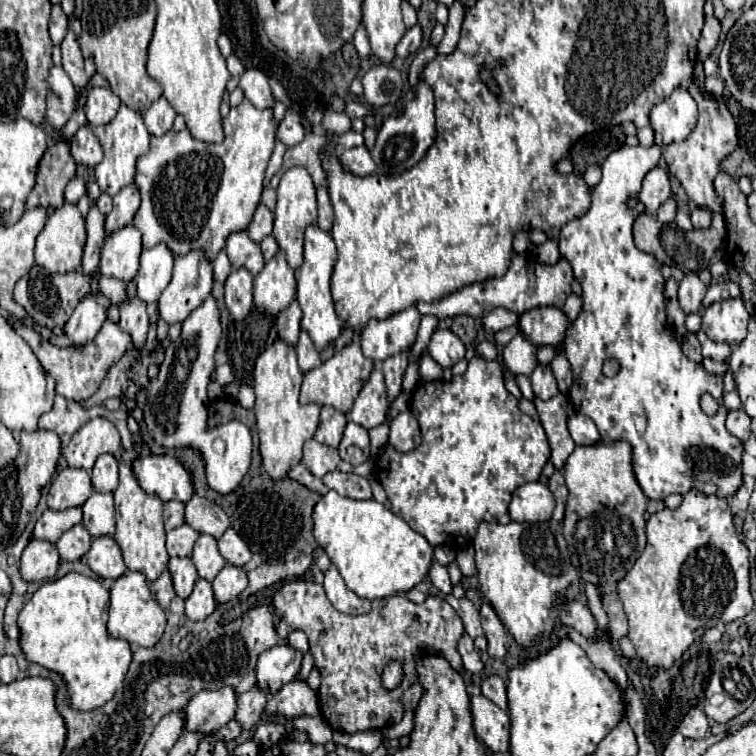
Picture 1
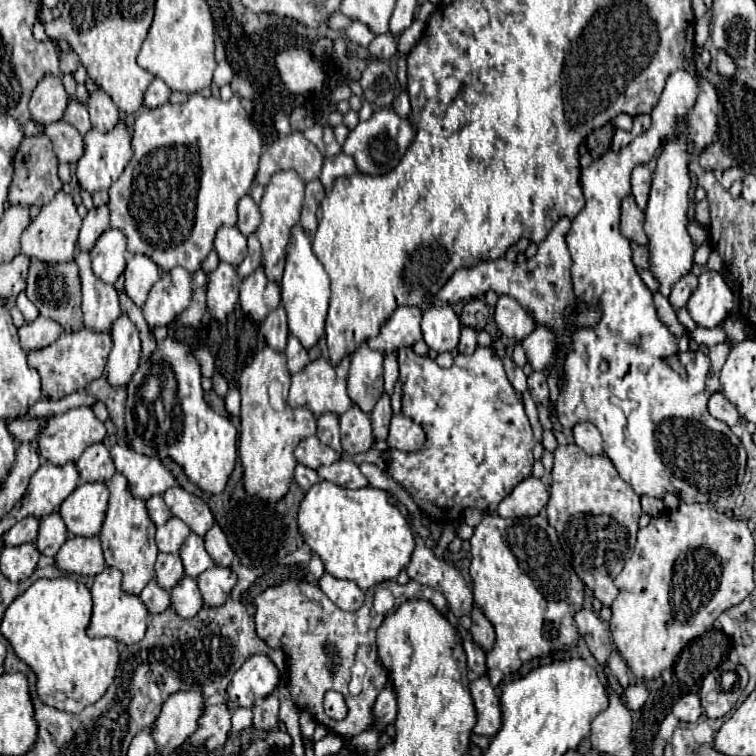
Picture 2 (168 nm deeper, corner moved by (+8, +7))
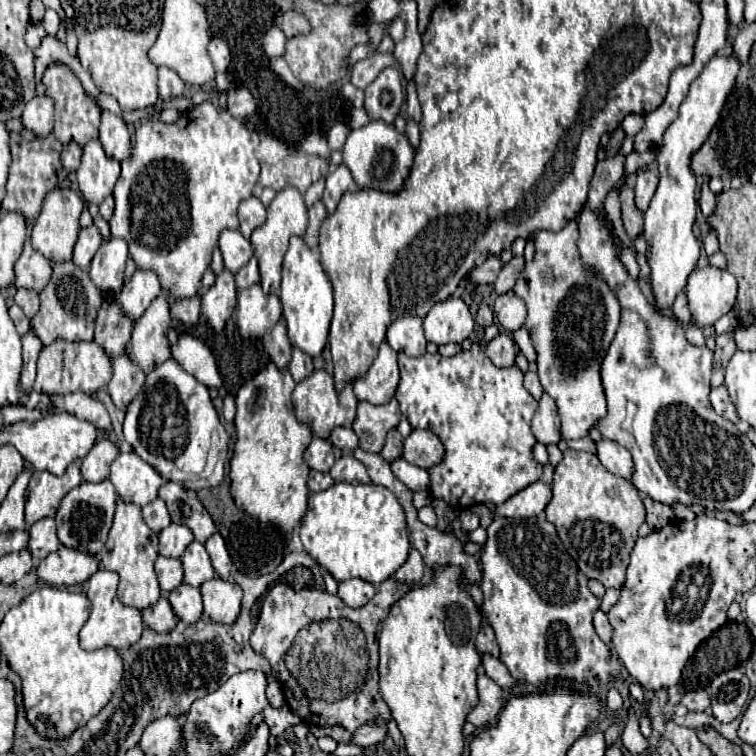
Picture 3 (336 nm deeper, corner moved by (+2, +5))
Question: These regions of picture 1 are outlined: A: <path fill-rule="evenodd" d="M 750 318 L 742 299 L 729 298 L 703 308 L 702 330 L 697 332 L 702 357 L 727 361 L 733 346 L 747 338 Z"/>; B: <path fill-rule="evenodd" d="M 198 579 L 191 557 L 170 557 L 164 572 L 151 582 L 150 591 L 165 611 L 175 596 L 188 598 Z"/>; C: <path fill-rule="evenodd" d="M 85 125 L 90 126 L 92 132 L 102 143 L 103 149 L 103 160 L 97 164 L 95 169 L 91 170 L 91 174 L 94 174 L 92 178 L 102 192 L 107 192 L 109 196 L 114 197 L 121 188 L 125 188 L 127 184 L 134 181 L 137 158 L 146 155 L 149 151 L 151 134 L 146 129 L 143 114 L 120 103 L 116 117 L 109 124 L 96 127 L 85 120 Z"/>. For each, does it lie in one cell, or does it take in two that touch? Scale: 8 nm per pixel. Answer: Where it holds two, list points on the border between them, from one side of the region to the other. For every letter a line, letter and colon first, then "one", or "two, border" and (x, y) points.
A: two, border (701, 331), (713, 341), (725, 342), (732, 346)
B: two, border (167, 567), (173, 589), (177, 595)
C: one

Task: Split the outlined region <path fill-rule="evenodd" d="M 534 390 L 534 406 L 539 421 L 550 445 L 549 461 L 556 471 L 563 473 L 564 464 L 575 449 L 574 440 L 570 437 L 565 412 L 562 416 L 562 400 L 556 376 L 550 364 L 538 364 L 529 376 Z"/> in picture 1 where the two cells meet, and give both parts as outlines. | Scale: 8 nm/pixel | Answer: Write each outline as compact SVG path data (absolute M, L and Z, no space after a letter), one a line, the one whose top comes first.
M538 364L534 372L529 376L534 395L541 400L550 400L550 398L557 397L560 394L556 376L550 367L550 364Z
M561 394L550 400L541 400L534 395L532 400L550 445L549 461L560 473L563 473L564 464L575 449L574 440L570 437L567 427L565 412L562 416L562 400L565 398Z

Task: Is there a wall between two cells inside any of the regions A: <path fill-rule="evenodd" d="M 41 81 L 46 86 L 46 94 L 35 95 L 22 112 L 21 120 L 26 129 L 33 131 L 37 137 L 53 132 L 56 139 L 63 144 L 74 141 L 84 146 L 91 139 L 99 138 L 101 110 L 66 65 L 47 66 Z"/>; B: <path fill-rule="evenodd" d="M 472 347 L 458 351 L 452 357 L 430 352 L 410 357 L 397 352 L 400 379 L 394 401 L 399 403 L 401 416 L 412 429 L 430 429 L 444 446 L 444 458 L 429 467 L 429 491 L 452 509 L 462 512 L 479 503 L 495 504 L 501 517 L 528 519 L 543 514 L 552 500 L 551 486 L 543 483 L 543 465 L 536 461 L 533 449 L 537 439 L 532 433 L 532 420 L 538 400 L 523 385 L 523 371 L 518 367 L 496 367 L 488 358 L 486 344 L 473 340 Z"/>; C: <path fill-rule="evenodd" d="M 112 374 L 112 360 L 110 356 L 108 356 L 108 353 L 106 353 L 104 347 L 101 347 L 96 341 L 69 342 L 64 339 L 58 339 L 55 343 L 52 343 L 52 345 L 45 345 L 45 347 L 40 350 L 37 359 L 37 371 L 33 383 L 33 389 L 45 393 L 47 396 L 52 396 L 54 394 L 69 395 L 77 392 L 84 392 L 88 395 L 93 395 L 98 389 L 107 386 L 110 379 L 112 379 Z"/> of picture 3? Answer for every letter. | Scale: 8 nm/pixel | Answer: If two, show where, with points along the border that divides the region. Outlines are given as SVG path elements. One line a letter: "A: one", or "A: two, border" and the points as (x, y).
A: two, border (46, 94), (54, 100), (53, 131)
B: two, border (540, 480), (528, 484), (496, 506)
C: one

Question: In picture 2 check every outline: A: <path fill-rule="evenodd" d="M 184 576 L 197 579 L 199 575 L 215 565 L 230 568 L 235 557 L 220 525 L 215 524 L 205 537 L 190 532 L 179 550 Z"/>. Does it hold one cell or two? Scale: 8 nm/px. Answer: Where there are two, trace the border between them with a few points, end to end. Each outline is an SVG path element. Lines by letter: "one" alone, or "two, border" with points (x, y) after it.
A: two, border (203, 537), (204, 548), (215, 564)

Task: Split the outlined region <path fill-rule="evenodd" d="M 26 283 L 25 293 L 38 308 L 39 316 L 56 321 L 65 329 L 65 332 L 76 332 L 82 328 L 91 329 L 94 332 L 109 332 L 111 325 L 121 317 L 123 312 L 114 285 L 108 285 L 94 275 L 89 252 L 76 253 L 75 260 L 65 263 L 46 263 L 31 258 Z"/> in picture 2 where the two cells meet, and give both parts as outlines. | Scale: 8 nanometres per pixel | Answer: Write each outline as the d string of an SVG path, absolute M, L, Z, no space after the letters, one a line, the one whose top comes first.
M89 252L76 253L75 262L81 280L81 311L85 328L94 332L111 331L111 325L123 312L114 285L108 285L94 275Z
M31 258L26 283L25 293L38 308L39 316L56 321L65 332L76 332L85 328L81 311L81 280L75 260L65 263L46 263Z

